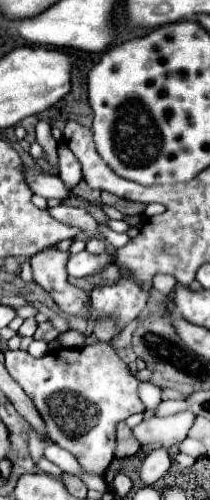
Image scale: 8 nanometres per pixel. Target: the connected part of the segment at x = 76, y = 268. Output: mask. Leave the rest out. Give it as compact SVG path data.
M81 251L77 255L69 255L67 275L71 275L71 277L87 277L87 275L95 273L97 269L99 269L99 261L91 253Z

